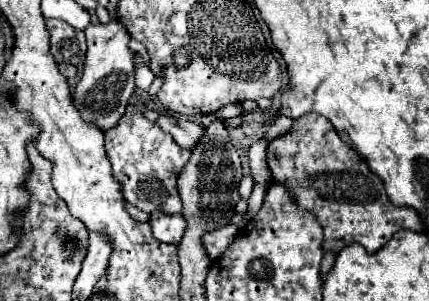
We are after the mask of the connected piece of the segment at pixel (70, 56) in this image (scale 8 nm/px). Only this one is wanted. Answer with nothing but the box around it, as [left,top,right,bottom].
[45,19,87,69]

